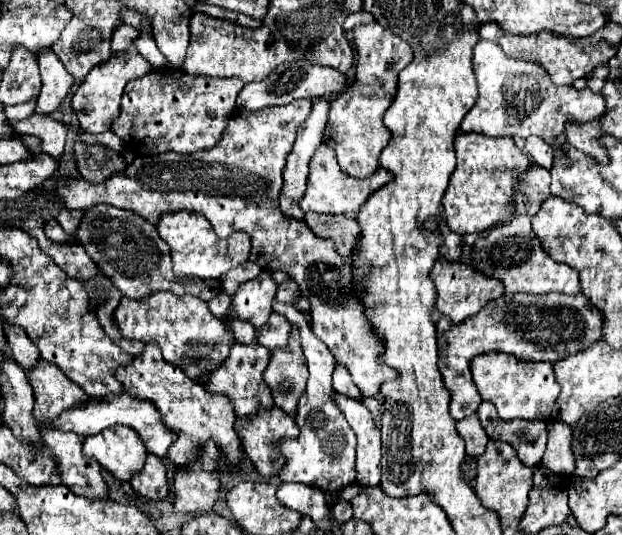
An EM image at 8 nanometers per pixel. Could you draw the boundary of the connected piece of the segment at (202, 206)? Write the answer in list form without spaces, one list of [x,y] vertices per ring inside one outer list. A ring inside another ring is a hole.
[[[294,100],[289,106],[267,106],[265,110],[257,112],[245,112],[239,110],[229,118],[229,124],[225,128],[223,138],[213,146],[211,150],[201,150],[193,154],[155,154],[155,156],[137,156],[129,166],[125,174],[113,174],[113,178],[107,178],[101,184],[91,184],[85,182],[83,178],[77,176],[59,176],[55,178],[55,186],[51,190],[43,190],[37,194],[45,198],[59,198],[63,208],[67,210],[91,210],[93,206],[99,204],[109,204],[121,210],[131,210],[139,214],[141,218],[149,220],[151,224],[159,222],[161,214],[169,212],[179,212],[179,210],[191,210],[195,214],[205,216],[215,234],[219,238],[227,238],[231,232],[247,232],[251,236],[253,248],[251,248],[251,260],[257,262],[263,270],[281,270],[289,274],[301,288],[303,298],[311,302],[311,320],[313,320],[313,334],[325,342],[325,346],[331,350],[335,356],[335,362],[345,366],[357,384],[357,388],[363,392],[363,396],[377,396],[381,382],[395,378],[395,370],[383,366],[379,362],[381,342],[371,334],[369,320],[363,316],[363,306],[353,294],[353,284],[351,284],[351,266],[341,260],[341,256],[333,248],[333,240],[321,240],[317,238],[303,220],[289,220],[281,214],[277,198],[283,186],[283,166],[285,158],[293,148],[295,142],[295,132],[299,124],[307,118],[311,110],[311,100]]]

